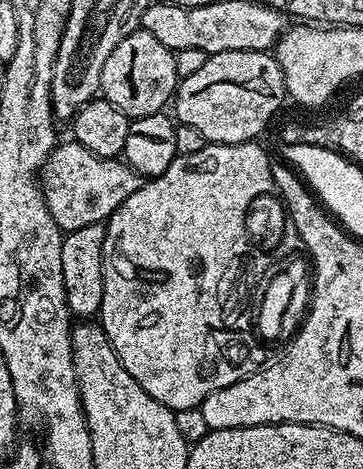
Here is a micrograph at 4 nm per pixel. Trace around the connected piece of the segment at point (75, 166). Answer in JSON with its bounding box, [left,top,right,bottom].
[40,141,143,232]

